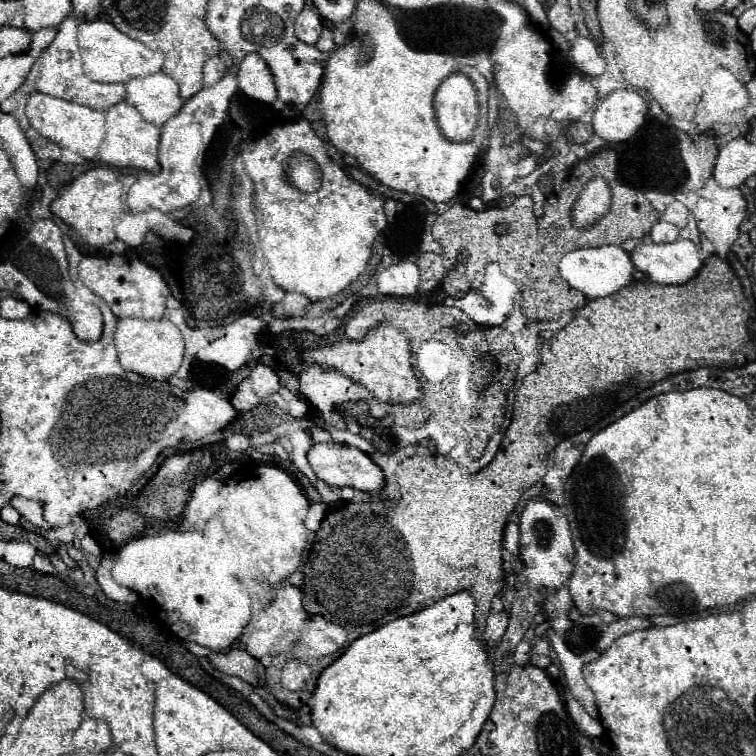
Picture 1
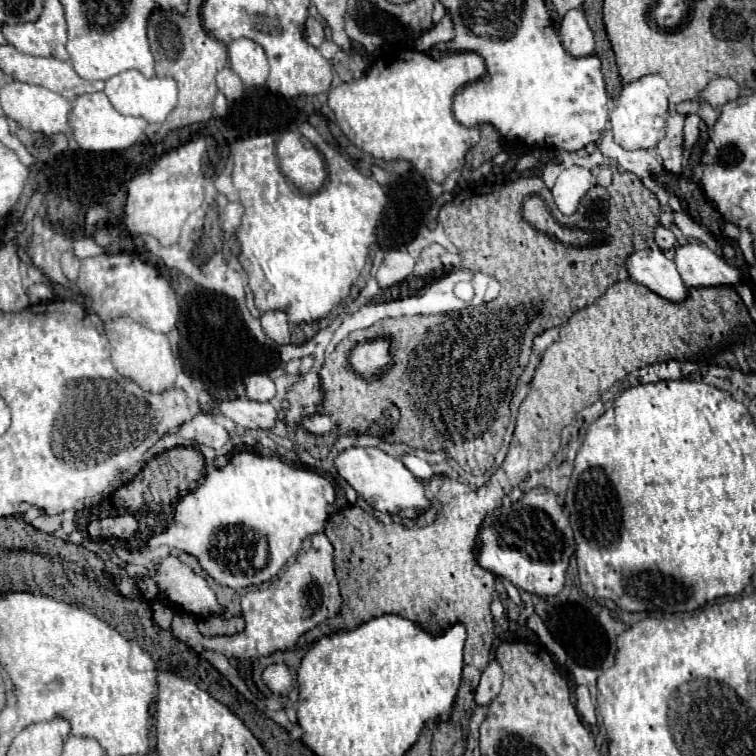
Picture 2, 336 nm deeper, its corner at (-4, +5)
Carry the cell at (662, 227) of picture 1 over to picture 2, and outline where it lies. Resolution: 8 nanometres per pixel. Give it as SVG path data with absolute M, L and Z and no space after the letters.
M658 225L658 227L656 227L656 245L658 245L660 249L672 249L672 247L676 245L676 237L674 237L672 229Z

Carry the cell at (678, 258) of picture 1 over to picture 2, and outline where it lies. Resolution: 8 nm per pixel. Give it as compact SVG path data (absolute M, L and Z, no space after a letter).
M702 243L678 245L674 263L686 287L736 285L740 281L740 271Z

